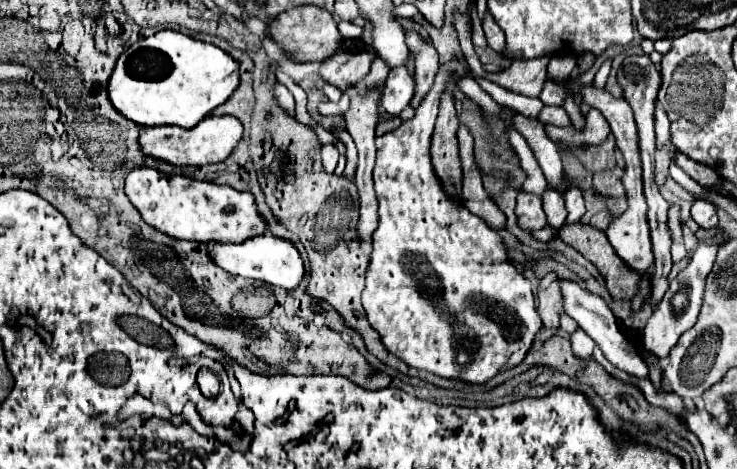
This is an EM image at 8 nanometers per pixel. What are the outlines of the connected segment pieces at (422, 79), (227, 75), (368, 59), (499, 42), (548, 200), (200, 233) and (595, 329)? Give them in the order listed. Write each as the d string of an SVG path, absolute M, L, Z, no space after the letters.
M407 32L405 42L409 50L415 52L415 94L411 100L411 108L417 108L421 104L421 98L429 92L429 86L433 86L433 78L437 74L439 56L433 48L433 44L425 42L417 32Z
M163 30L125 48L107 80L113 108L139 126L193 128L213 108L221 106L239 84L239 64L221 48L193 40L181 32Z
M341 50L321 62L319 76L327 84L337 86L341 92L347 92L349 88L353 88L359 80L363 80L369 74L373 58L375 54L367 50L359 50L359 52Z
M487 14L485 22L483 22L483 30L485 30L485 38L489 48L493 48L497 54L507 54L507 46L505 46L505 34L503 30L495 24L495 20L491 18L491 14Z
M545 192L543 196L543 210L547 214L547 222L553 228L561 228L565 218L567 218L567 210L563 204L563 196L557 192Z
M135 168L125 178L125 194L151 228L177 240L241 242L243 238L265 232L265 222L257 214L253 196L249 192L237 192L231 186L169 176L155 168Z
M561 280L559 282L561 286L561 292L563 292L563 306L565 306L565 312L577 320L577 324L589 334L589 338L593 338L593 342L601 348L601 352L605 354L605 358L619 370L635 376L635 378L649 378L649 368L647 364L643 362L641 354L635 350L635 346L623 336L623 332L619 330L619 324L613 316L613 312L609 310L609 306L595 294L583 290L577 282L573 280Z

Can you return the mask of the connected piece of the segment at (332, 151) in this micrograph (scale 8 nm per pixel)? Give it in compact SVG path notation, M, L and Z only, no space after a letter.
M325 144L321 146L321 162L323 162L323 170L327 174L333 174L335 166L337 166L337 160L339 160L339 152L333 144Z

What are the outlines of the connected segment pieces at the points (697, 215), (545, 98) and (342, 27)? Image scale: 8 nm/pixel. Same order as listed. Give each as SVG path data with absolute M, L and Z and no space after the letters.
M695 200L691 206L691 216L699 224L699 228L715 228L717 226L717 210L711 202L705 200Z
M545 81L539 99L544 105L562 106L566 93L566 89L563 86L557 85L551 81Z
M340 21L338 23L338 29L344 38L359 38L364 31L363 27L354 25L348 21Z

